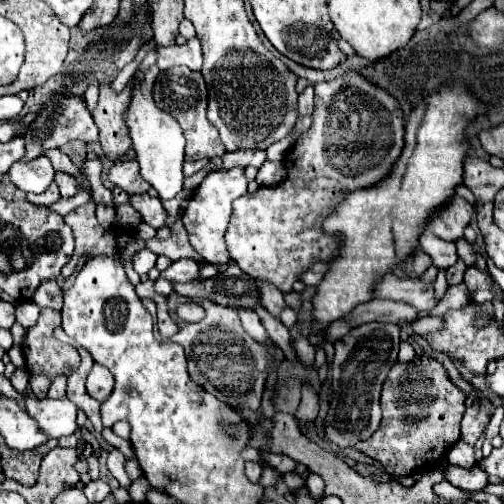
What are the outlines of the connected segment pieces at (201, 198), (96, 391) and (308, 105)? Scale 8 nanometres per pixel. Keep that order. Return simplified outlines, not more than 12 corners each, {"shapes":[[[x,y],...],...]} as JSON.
{"shapes":[[[245,169],[211,171],[183,211],[191,247],[227,263],[225,231]],[[95,363],[87,375],[87,393],[97,401],[113,389],[111,373]],[[313,87],[299,95],[299,117],[313,113]]]}

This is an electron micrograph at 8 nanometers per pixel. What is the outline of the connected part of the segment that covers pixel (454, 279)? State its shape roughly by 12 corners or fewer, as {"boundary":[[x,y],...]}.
{"boundary":[[463,259],[449,269],[449,285],[457,285],[463,281],[467,265]]}

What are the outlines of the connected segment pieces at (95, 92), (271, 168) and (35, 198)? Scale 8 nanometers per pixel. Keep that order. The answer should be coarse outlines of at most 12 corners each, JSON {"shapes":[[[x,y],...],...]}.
{"shapes":[[[91,83],[86,89],[84,99],[90,113],[97,105],[99,85]],[[265,161],[255,181],[259,185],[279,185],[287,169],[279,161]],[[55,183],[39,195],[27,197],[31,203],[53,205],[61,199]]]}

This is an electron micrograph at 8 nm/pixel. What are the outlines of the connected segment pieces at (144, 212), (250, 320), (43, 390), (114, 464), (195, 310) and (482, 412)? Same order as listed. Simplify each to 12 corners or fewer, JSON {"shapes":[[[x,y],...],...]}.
{"shapes":[[[131,195],[131,205],[155,229],[165,227],[167,211],[159,197]],[[239,311],[243,329],[257,341],[269,335],[255,311]],[[31,377],[29,385],[37,399],[49,389],[47,377]],[[117,449],[107,457],[107,467],[120,486],[132,480],[125,470],[125,456]],[[195,302],[180,305],[179,318],[197,322],[205,316],[203,307]],[[469,407],[461,421],[461,439],[475,445],[489,421],[489,407]]]}

